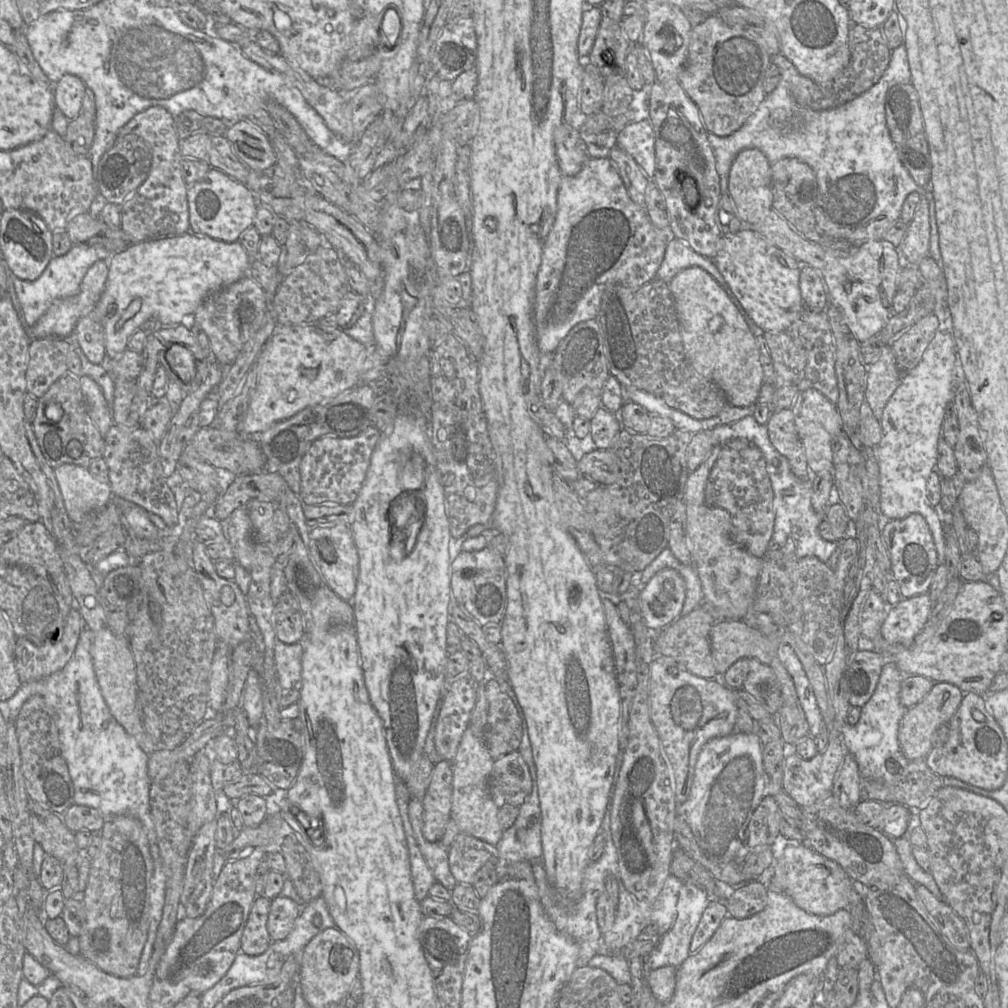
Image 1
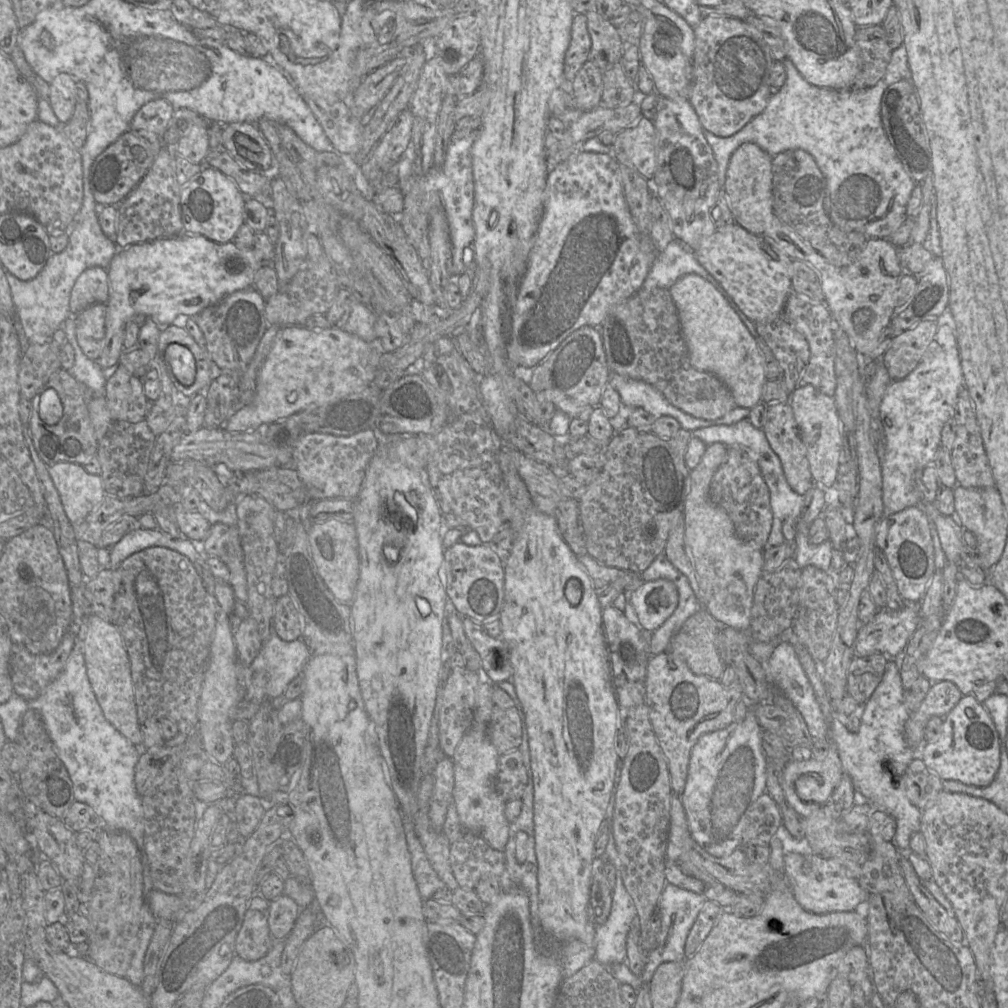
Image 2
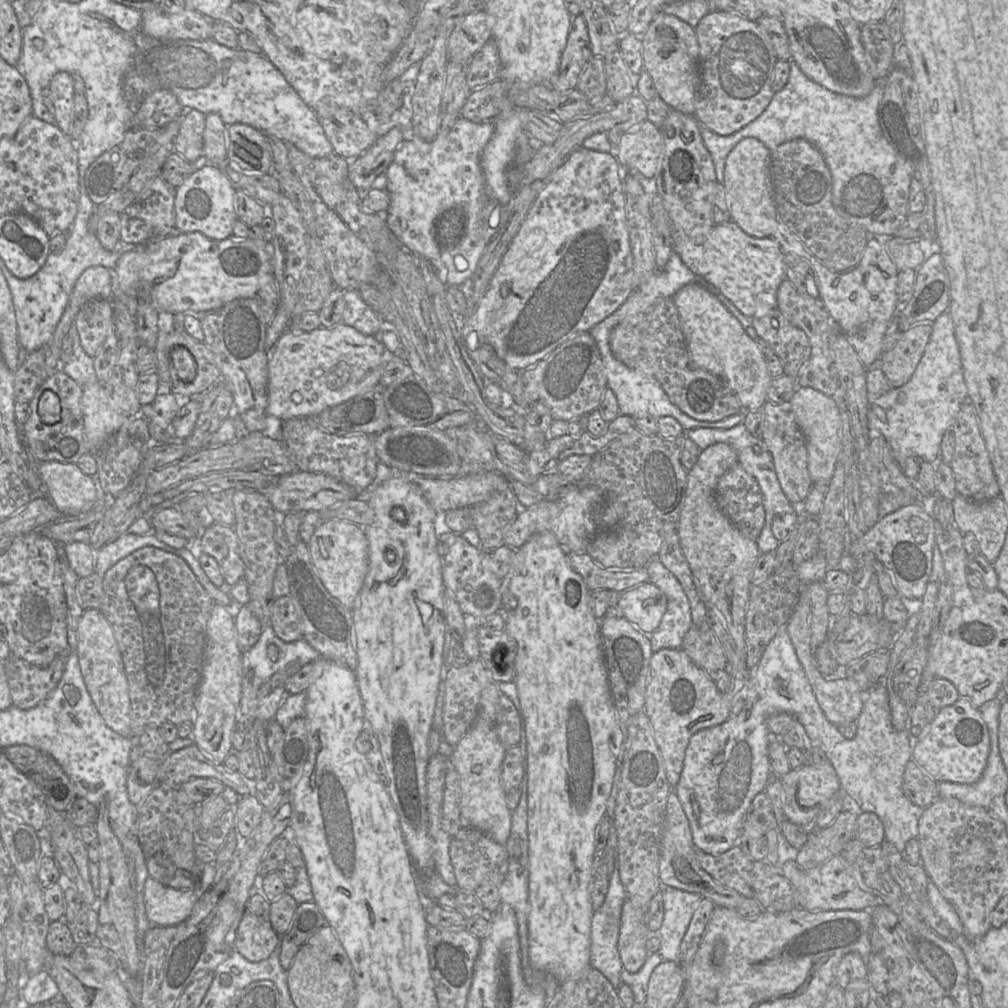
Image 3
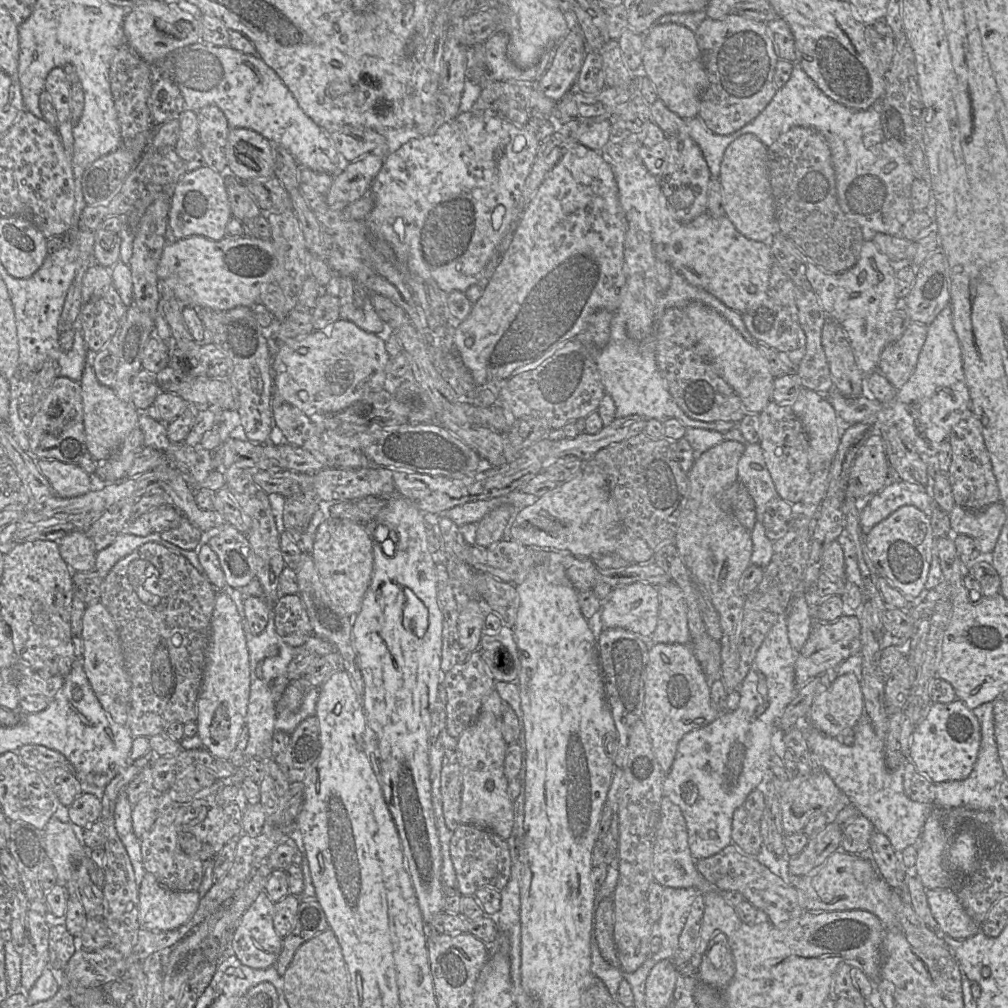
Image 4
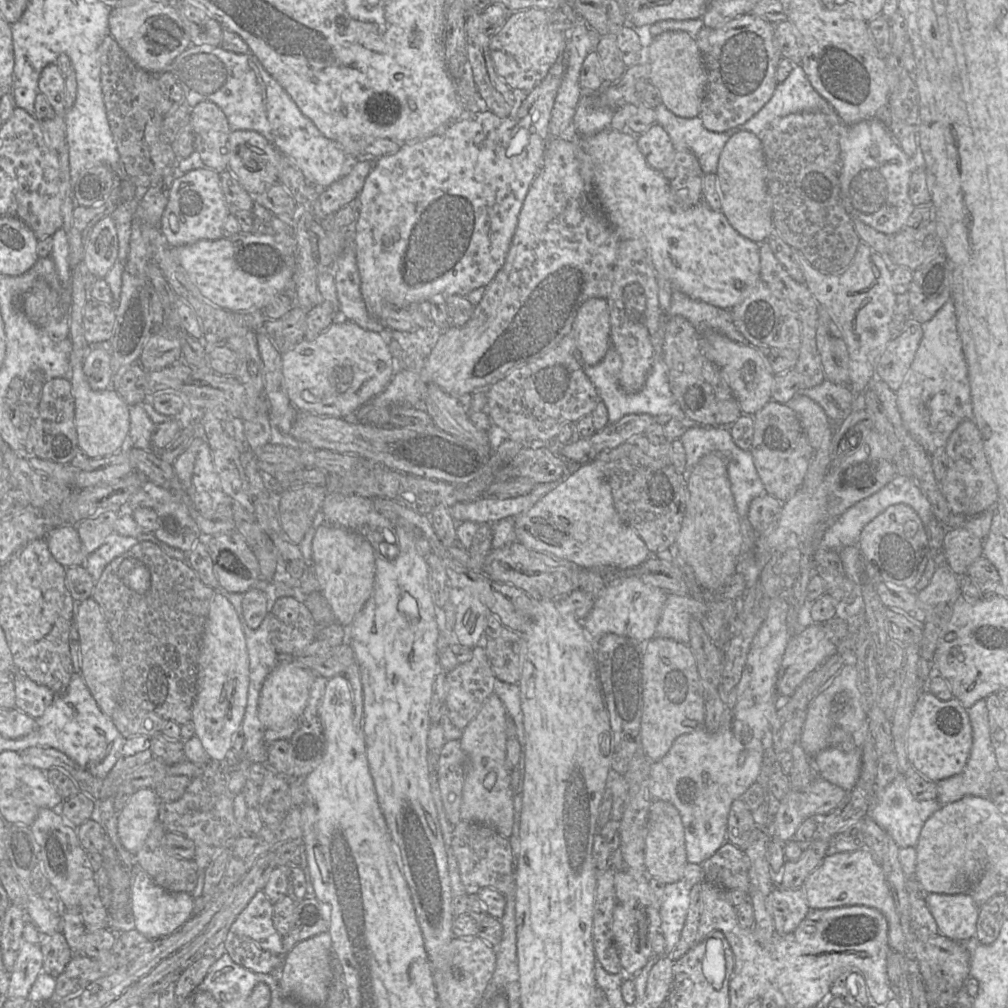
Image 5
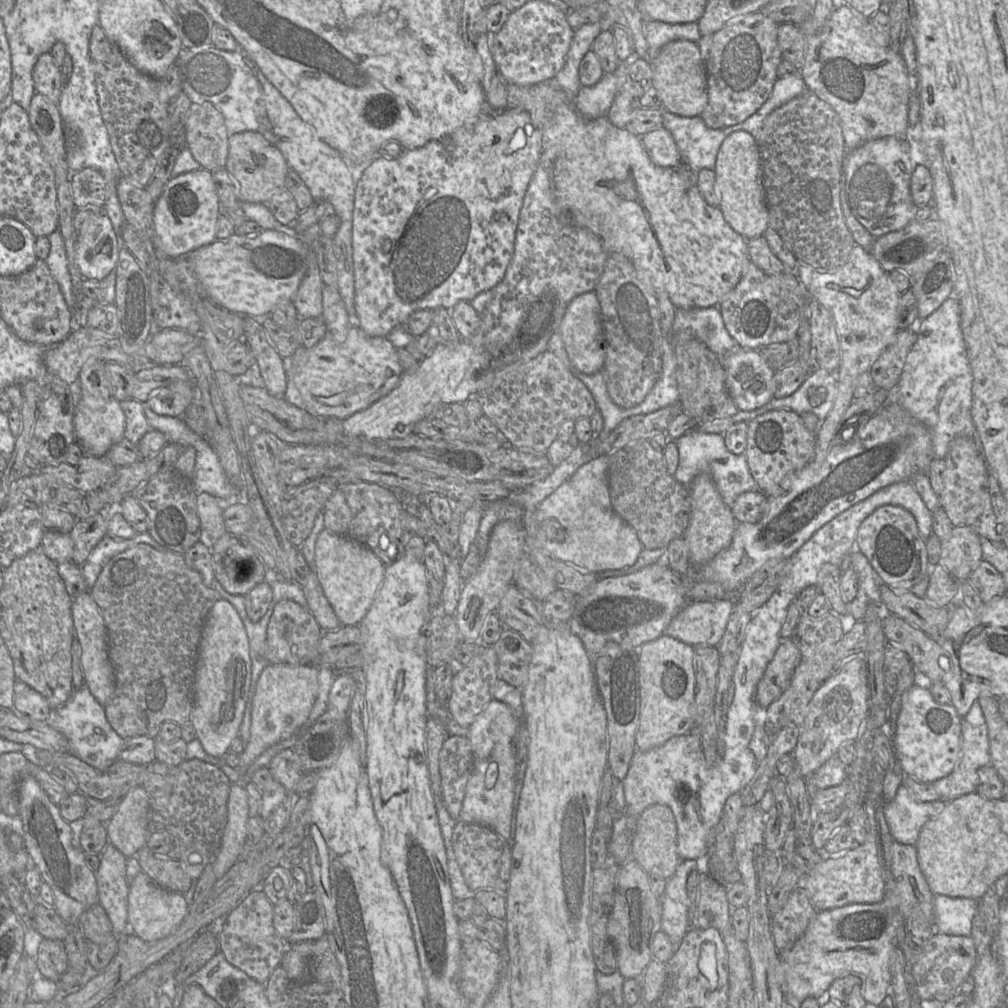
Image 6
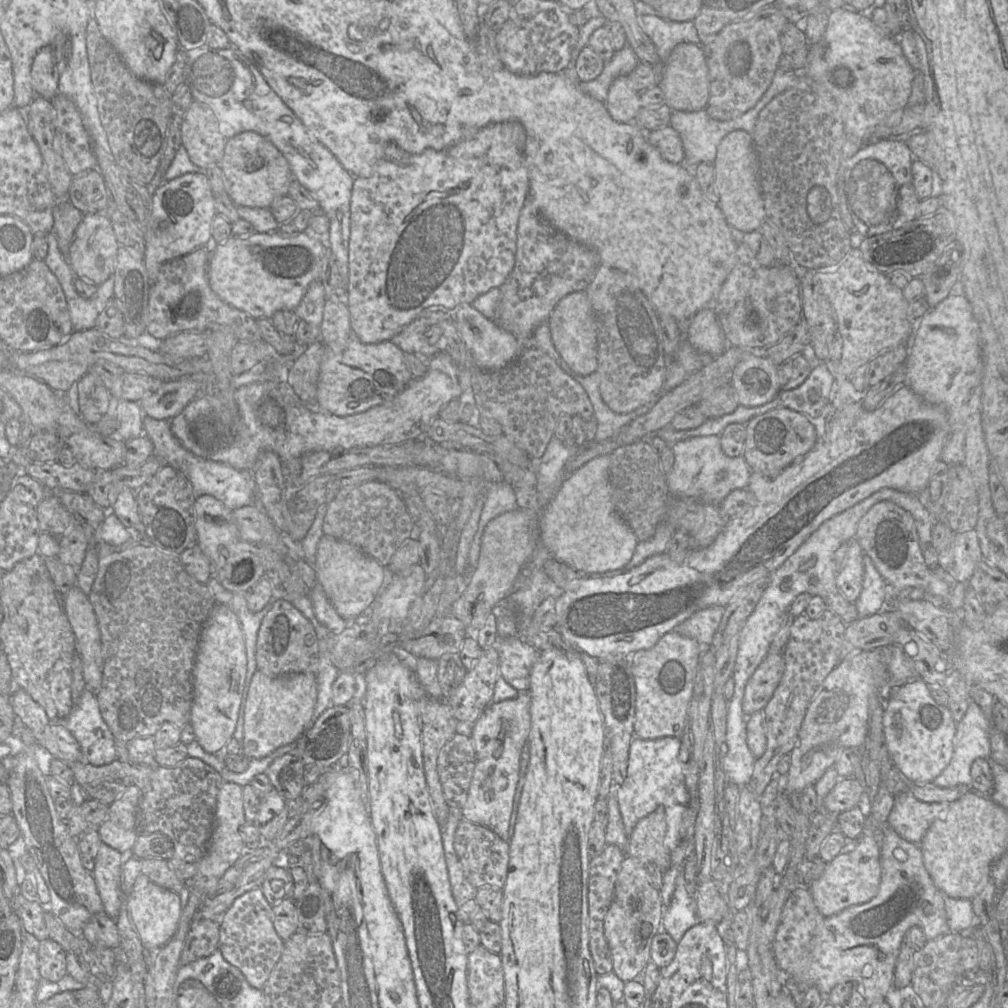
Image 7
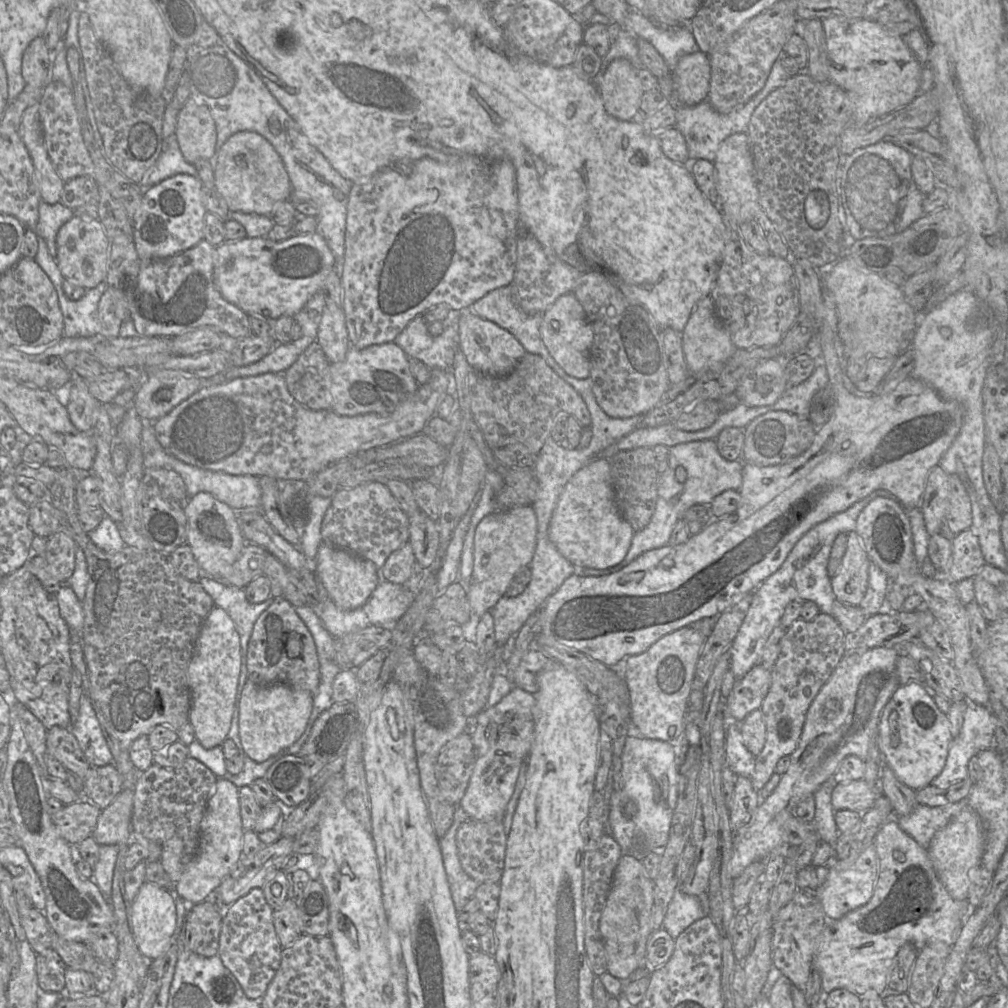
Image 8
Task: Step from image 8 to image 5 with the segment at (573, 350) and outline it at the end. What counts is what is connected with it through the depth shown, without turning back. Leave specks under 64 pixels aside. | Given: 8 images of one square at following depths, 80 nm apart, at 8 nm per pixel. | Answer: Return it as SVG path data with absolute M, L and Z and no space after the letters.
M590 298L578 309L570 333L583 365L598 364L610 346L610 324L607 302Z

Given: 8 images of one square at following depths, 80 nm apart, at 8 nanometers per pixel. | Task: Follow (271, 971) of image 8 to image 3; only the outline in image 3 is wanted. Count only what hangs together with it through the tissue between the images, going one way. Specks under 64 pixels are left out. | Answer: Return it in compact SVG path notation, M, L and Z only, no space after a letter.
M255 890L235 931L233 949L249 962L267 959L279 946L281 937L272 928L270 906L263 893Z

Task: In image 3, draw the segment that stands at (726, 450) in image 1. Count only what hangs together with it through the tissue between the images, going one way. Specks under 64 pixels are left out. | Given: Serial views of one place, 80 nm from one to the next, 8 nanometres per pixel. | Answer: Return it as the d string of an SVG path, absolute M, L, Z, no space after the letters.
M737 463L719 478L714 496L733 525L748 538L756 540L766 517L757 480Z

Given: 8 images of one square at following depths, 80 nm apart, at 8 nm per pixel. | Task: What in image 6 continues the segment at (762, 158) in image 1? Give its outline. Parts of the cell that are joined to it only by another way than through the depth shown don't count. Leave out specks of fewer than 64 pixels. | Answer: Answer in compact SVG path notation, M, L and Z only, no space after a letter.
M743 130L727 136L718 151L714 172L719 194L719 209L727 224L746 240L763 236L769 220L760 153L753 136Z

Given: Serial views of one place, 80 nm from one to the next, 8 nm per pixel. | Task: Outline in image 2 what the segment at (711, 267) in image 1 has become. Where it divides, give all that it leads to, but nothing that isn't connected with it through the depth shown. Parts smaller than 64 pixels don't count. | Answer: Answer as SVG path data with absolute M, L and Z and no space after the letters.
M676 238L661 253L658 253L641 289L664 288L669 290L678 279L687 274L696 274L711 283L736 311L751 335L755 339L761 338L755 323L741 311L721 284L700 265L694 253Z

